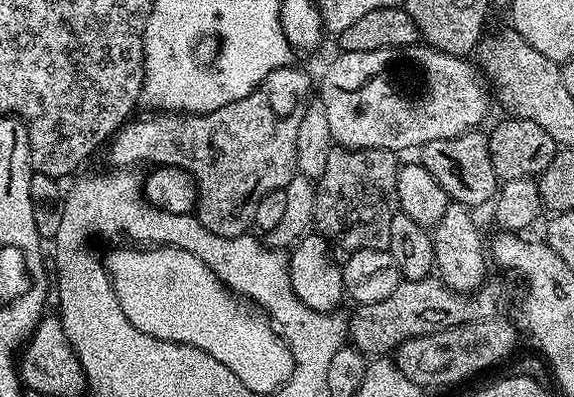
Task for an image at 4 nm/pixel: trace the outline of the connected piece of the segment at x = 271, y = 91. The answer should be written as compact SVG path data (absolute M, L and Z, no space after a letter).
M295 64L284 65L270 71L250 95L218 111L209 113L169 113L152 111L148 117L137 116L120 126L107 146L108 157L116 167L136 167L139 161L149 161L149 166L169 165L182 167L182 171L192 174L196 180L196 207L194 216L214 235L242 237L253 228L252 220L262 195L270 191L284 189L292 177L297 176L296 156L298 155L298 123L306 115L306 107L314 97L314 81L308 78L304 69L296 69Z

